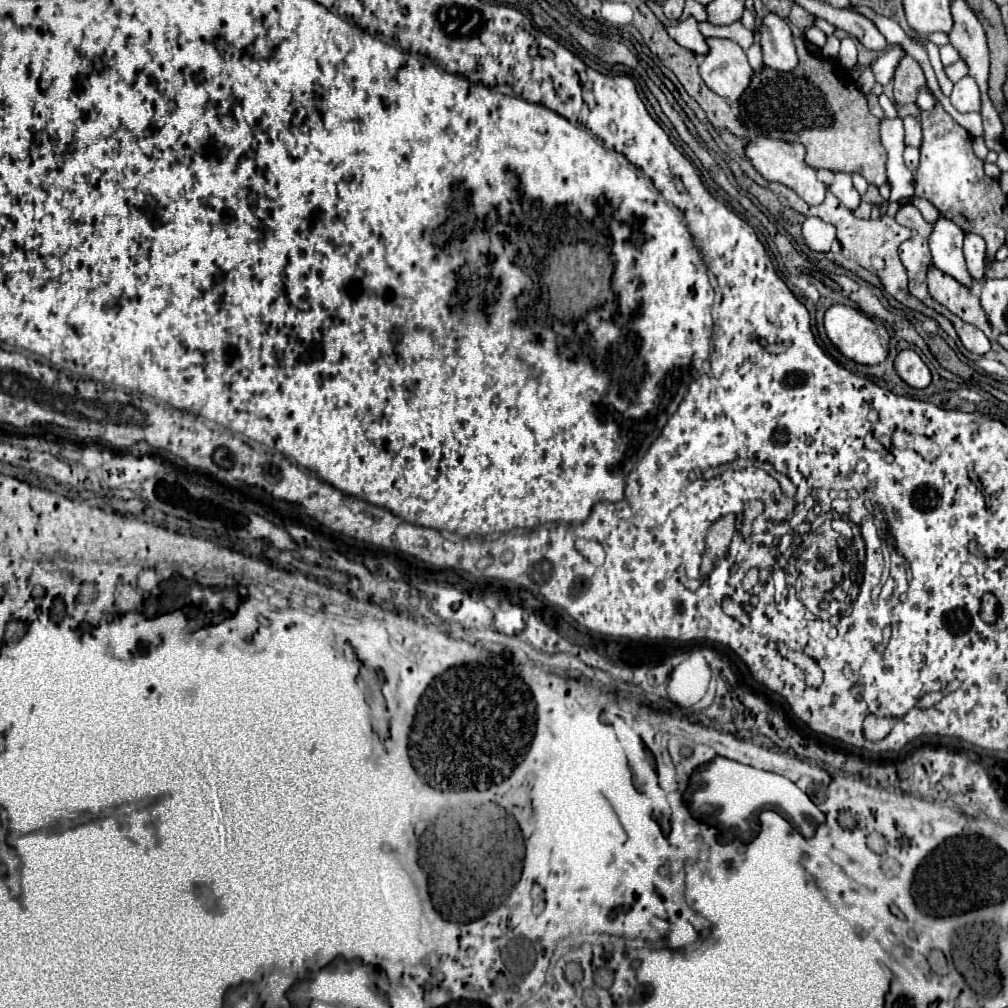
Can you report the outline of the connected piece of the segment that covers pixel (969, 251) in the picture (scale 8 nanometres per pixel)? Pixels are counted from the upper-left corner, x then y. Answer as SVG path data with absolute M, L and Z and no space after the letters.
M966 233L966 237L964 237L964 259L966 259L968 271L974 279L980 279L984 275L984 257L986 257L986 241L980 235Z

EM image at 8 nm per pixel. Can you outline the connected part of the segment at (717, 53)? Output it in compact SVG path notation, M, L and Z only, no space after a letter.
M708 37L706 41L708 53L702 57L702 65L698 65L702 81L714 93L730 101L738 101L752 77L752 67L746 53L730 39Z

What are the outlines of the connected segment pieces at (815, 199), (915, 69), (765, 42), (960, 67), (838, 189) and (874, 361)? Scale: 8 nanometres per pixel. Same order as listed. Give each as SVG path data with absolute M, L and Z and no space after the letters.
M758 137L756 141L748 143L748 147L746 147L746 155L750 157L754 169L758 173L762 173L768 181L778 181L778 183L794 189L810 205L820 205L826 195L826 185L822 181L818 181L816 169L812 169L804 163L804 153L806 153L804 145L800 145L800 143L786 143L780 139L766 139L766 137Z
M906 55L898 67L894 73L894 101L898 105L916 103L920 87L926 85L922 67L910 55Z
M768 13L760 25L760 45L764 65L776 71L790 71L798 65L798 57L792 43L792 31L788 23L776 13Z
M960 59L960 61L956 61L954 65L950 65L950 67L946 67L946 75L950 77L950 81L960 81L964 75L968 73L968 65Z
M834 173L834 181L828 185L830 191L840 199L848 209L856 209L860 203L860 195L852 185L852 177L848 173Z
M832 305L826 311L824 317L824 327L826 333L830 337L830 341L840 349L842 355L846 355L848 359L856 361L856 363L864 363L864 365L878 365L888 357L888 346L890 335L884 329L884 326L870 317L866 317L864 313L860 313L854 307L848 305Z

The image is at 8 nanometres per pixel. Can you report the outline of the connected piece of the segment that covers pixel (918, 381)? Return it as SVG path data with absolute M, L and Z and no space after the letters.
M912 349L900 351L898 357L896 357L896 361L894 361L894 367L896 367L898 375L902 377L902 381L908 383L910 387L922 389L922 387L928 387L930 381L932 381L930 369L928 369L926 363L918 357L918 353L912 351Z

